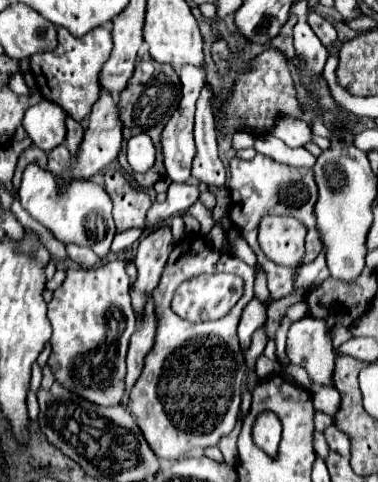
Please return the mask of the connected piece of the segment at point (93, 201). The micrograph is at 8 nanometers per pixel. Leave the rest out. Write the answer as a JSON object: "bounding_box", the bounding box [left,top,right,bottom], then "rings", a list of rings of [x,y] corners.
{"bounding_box":[19,165,115,259],"rings":[[[31,165],[23,173],[23,181],[19,187],[19,199],[21,207],[37,219],[41,225],[45,225],[55,239],[61,243],[75,243],[93,249],[93,253],[99,259],[105,259],[111,247],[111,241],[115,237],[115,223],[111,215],[111,199],[105,195],[101,185],[95,185],[91,181],[83,183],[69,183],[63,191],[63,195],[57,195],[57,177],[49,171]]]}

